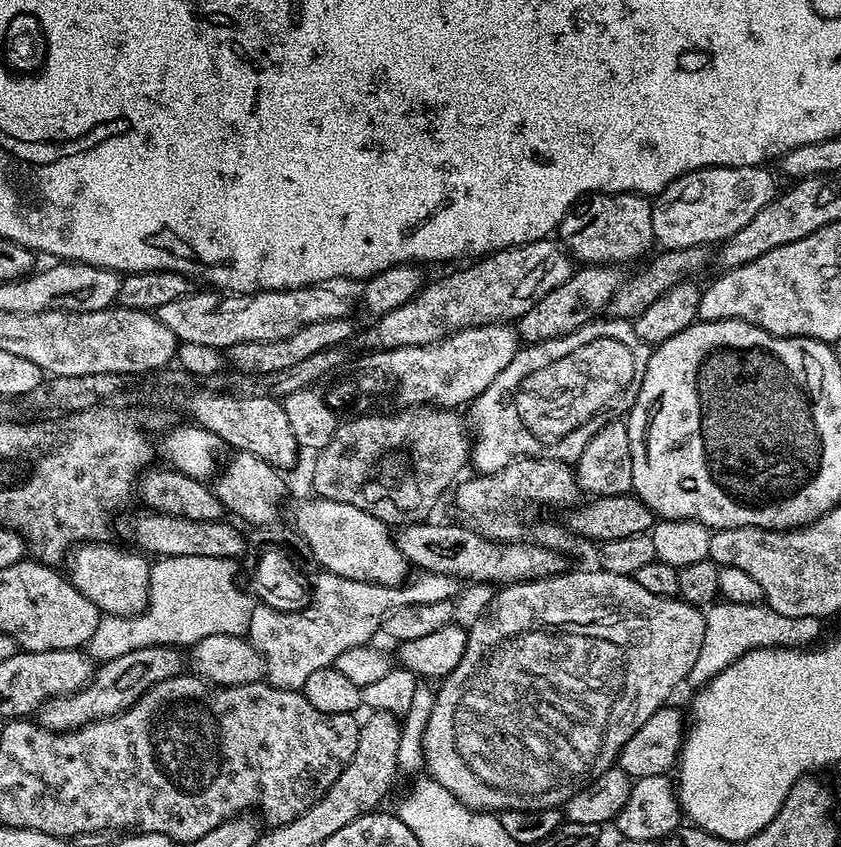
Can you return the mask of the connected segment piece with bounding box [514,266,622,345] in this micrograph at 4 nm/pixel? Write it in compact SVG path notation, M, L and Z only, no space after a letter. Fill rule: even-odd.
M584 266L573 271L572 276L566 278L566 282L562 286L558 286L558 290L550 290L550 294L546 294L546 298L542 298L542 302L534 302L534 306L530 310L526 310L526 314L522 314L520 319L515 321L514 327L521 341L525 345L541 344L559 336L570 335L574 330L597 319L607 309L608 303L622 285L620 272L621 269L616 266Z

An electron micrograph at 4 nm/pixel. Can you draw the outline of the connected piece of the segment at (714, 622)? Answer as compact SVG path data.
M716 602L704 612L704 621L706 638L702 642L702 650L698 650L698 658L694 661L694 666L688 675L689 685L703 686L710 683L735 660L755 648L802 648L815 645L821 639L819 638L821 617L794 618L786 614L778 614L764 602L748 605Z

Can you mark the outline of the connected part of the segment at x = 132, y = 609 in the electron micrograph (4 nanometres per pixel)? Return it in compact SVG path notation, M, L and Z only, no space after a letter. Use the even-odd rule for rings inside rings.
M85 542L77 544L66 561L68 581L82 594L86 594L86 598L90 598L90 602L94 602L94 606L98 606L105 616L136 616L148 607L150 560L147 555L141 554L139 551L131 551L115 548L112 542Z

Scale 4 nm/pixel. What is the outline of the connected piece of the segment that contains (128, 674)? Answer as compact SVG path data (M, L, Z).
M146 646L142 650L130 650L122 658L105 660L93 671L92 678L85 688L65 696L55 696L40 707L38 722L51 732L69 732L86 726L95 720L105 720L117 716L142 698L150 686L185 671L186 660L181 649L170 646Z

